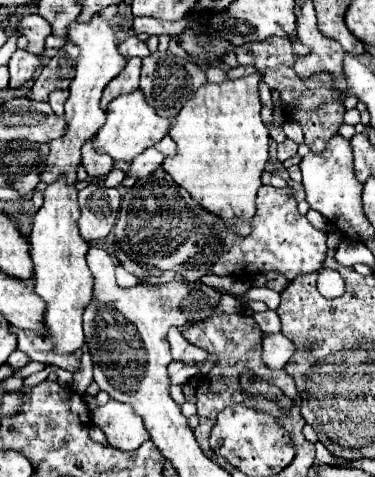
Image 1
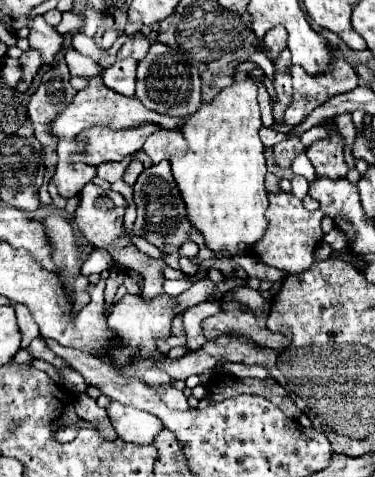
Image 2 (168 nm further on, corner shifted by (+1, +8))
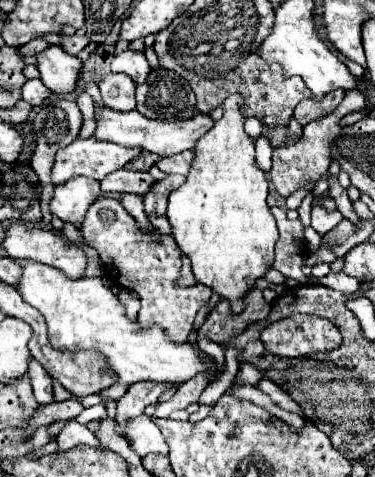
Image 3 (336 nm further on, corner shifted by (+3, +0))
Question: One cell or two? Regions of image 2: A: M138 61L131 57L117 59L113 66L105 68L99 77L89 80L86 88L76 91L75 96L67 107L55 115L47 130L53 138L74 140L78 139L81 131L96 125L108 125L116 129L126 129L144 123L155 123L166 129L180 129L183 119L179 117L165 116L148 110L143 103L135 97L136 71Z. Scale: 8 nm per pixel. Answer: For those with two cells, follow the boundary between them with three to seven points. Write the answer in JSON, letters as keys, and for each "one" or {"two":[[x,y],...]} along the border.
{"A":{"two":[[99,76],[102,83],[110,89],[119,94],[134,97]]}}

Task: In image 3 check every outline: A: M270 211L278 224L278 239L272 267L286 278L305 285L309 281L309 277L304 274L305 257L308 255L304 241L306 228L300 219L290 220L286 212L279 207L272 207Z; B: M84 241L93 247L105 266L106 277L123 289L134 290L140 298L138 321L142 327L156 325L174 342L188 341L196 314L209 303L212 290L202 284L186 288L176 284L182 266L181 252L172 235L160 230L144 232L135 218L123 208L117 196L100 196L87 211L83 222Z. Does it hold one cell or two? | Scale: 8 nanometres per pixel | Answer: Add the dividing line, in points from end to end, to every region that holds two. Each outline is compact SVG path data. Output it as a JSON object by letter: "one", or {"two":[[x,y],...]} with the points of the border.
{"A":"one","B":"one"}

